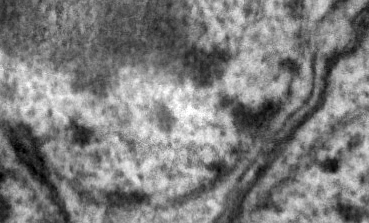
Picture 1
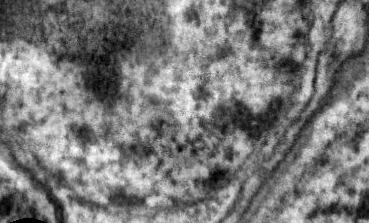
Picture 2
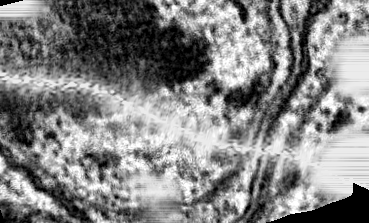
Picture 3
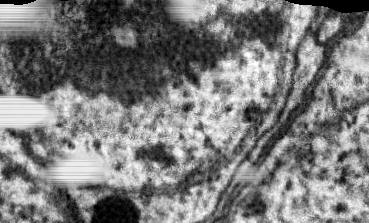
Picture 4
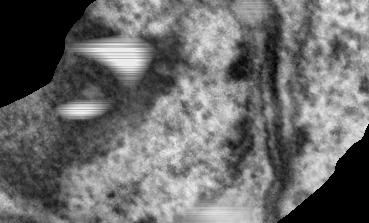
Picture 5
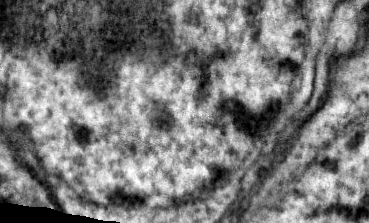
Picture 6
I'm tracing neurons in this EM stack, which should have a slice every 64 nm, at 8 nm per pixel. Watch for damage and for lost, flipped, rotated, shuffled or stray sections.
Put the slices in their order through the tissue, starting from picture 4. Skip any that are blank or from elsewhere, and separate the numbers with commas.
4, 5, 3, 1, 6, 2

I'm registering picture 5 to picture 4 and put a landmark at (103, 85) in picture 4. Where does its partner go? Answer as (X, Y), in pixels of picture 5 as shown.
(105, 144)

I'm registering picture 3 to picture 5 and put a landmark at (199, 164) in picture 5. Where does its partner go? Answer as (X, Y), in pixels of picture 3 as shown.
(182, 166)

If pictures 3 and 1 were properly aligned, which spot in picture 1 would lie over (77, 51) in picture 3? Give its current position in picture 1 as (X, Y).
(102, 29)

